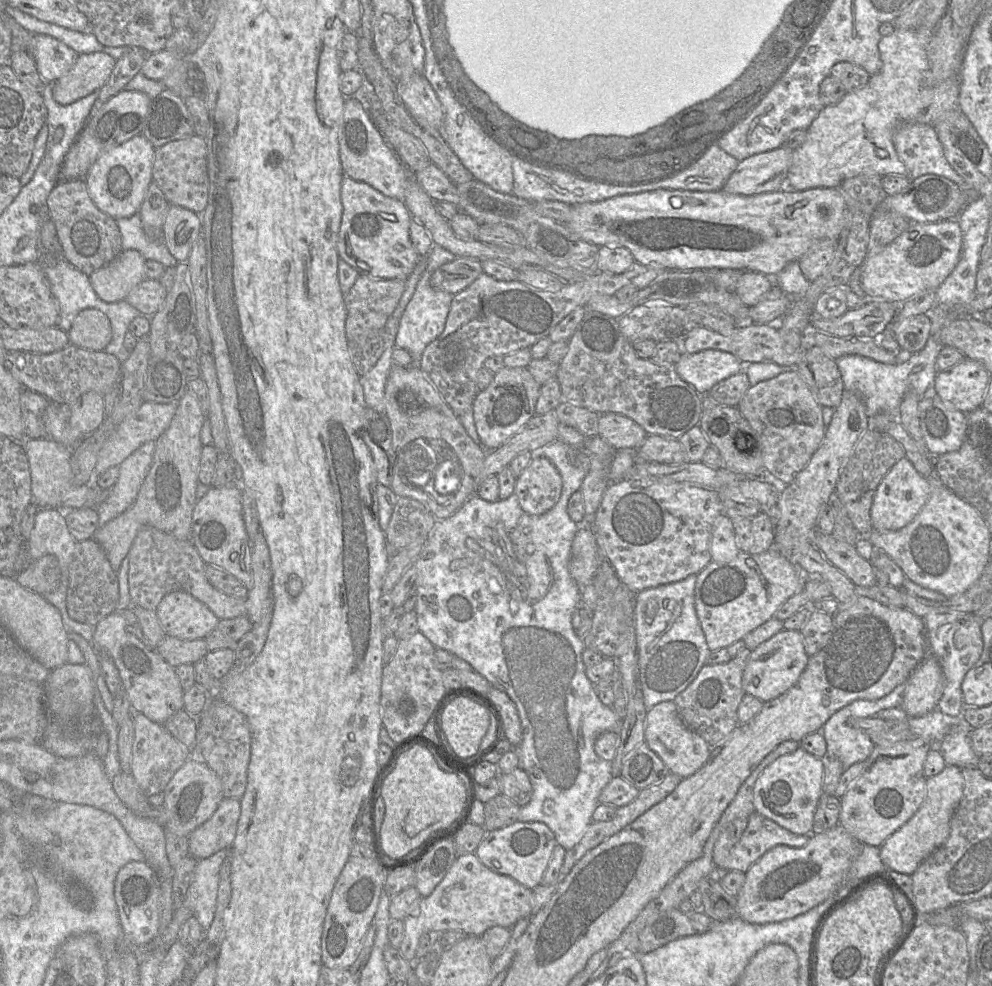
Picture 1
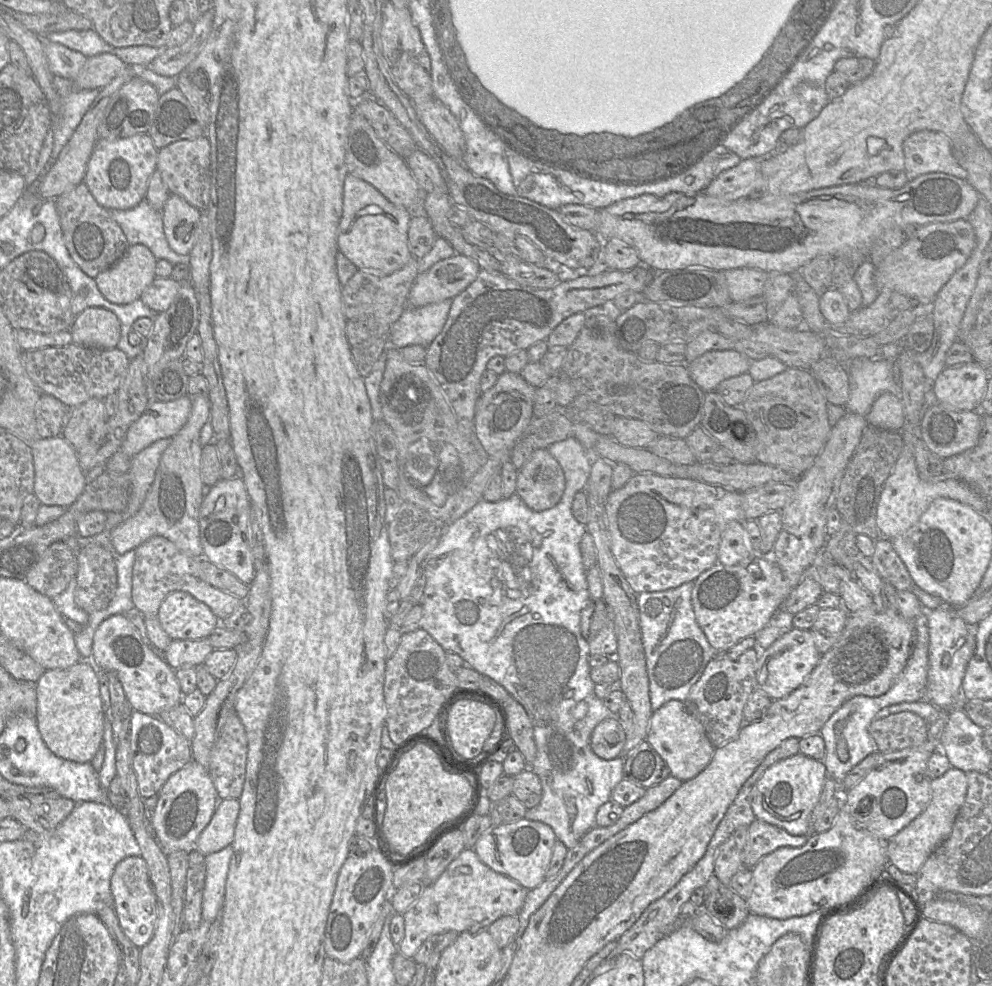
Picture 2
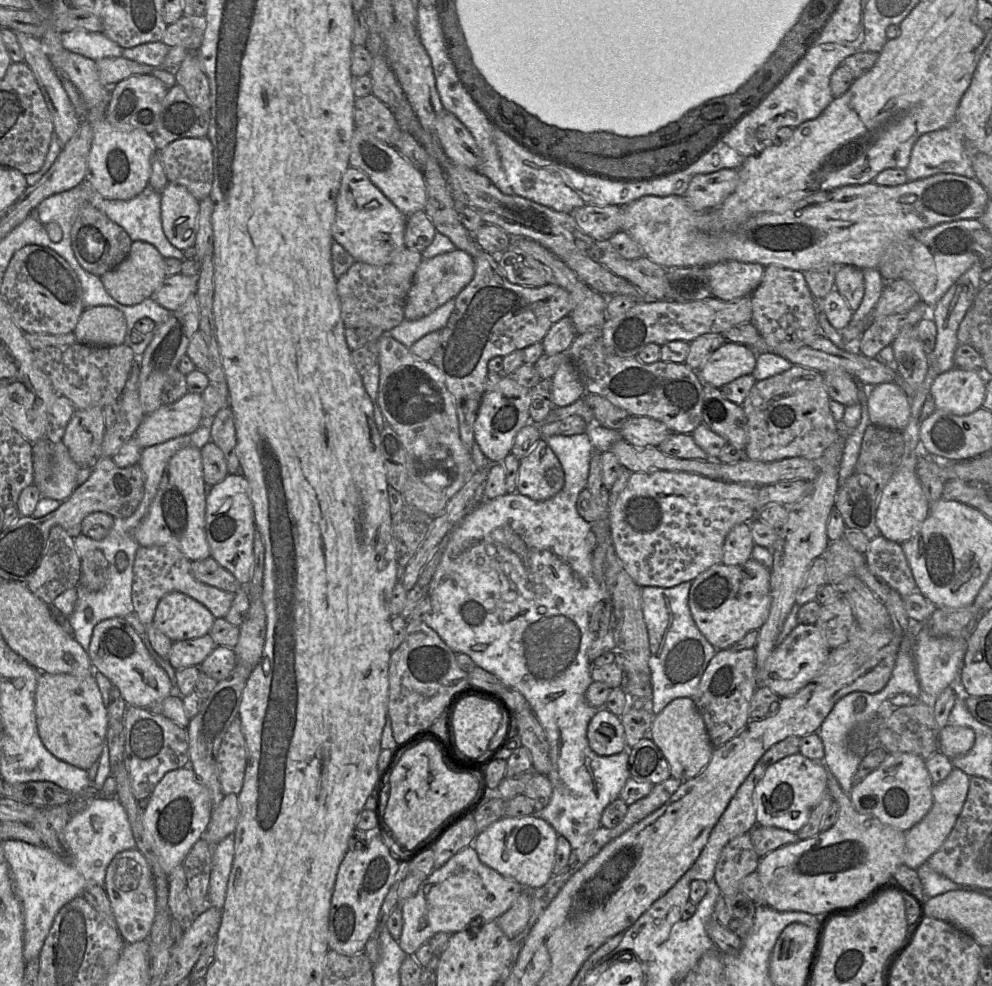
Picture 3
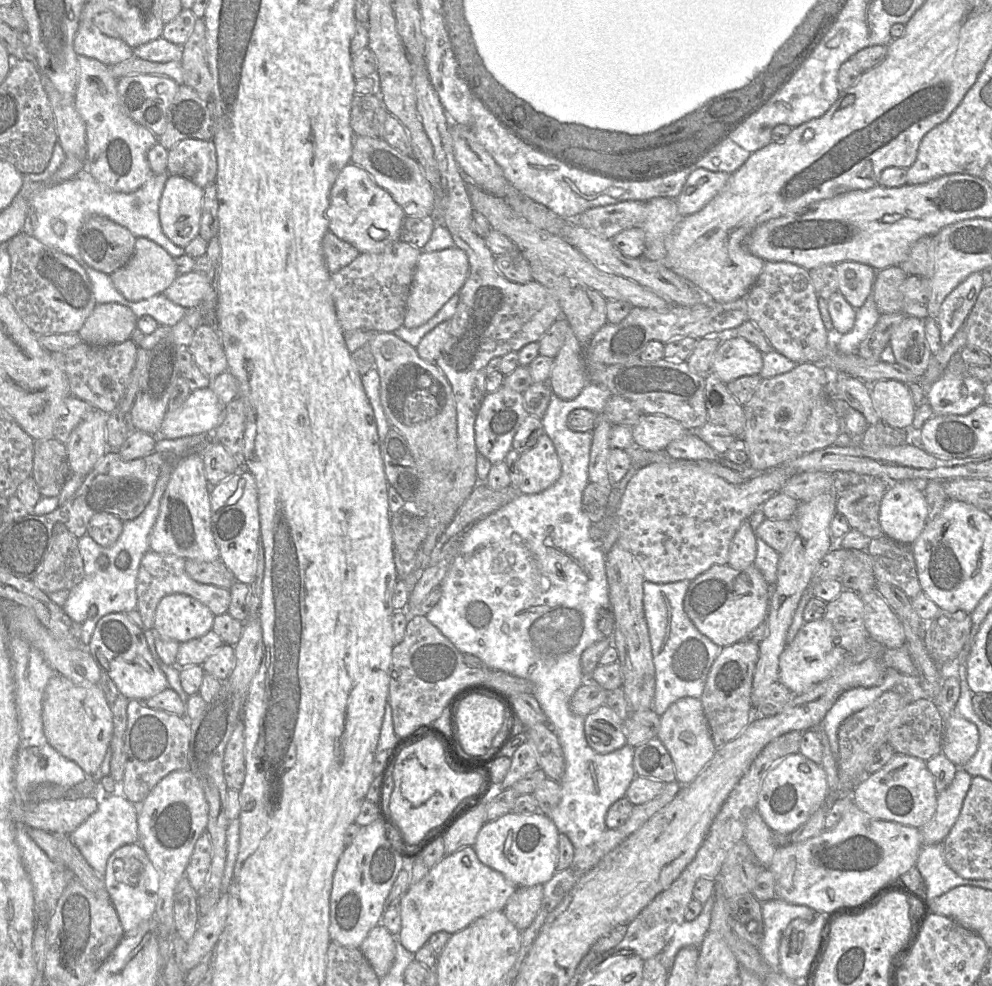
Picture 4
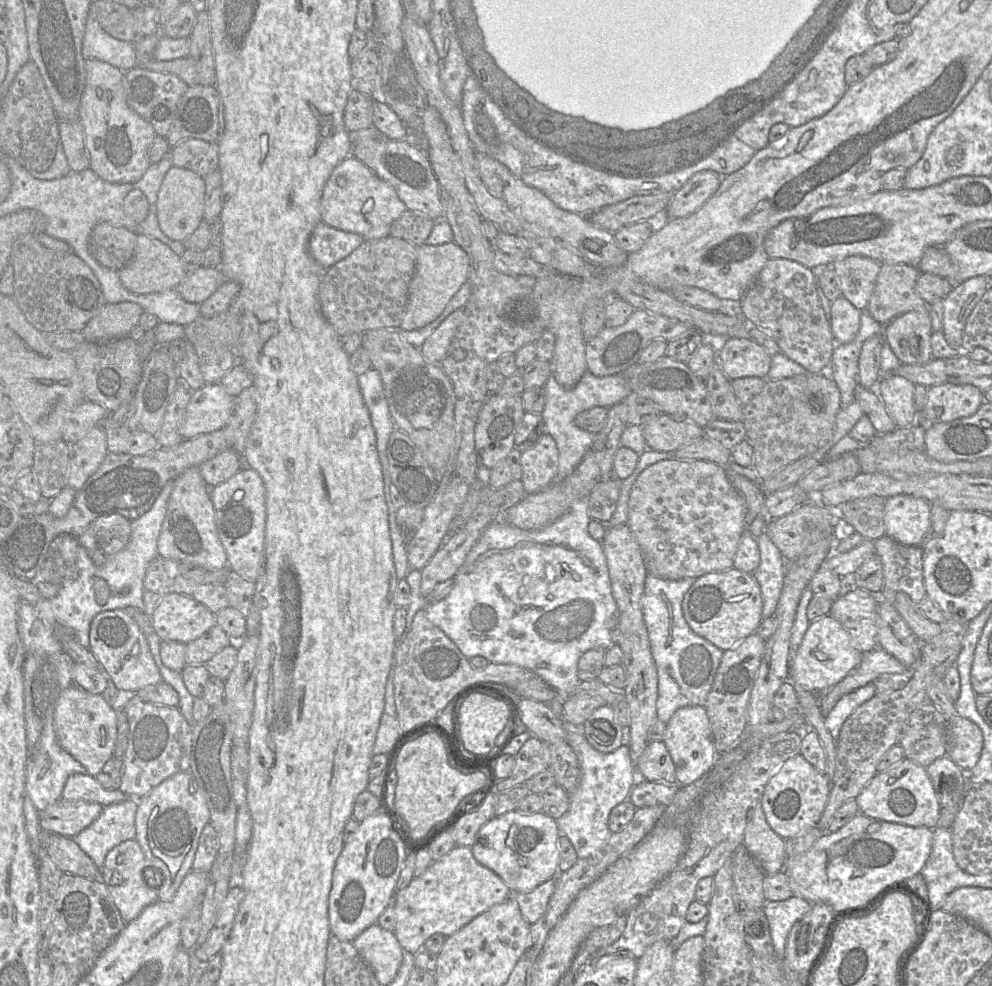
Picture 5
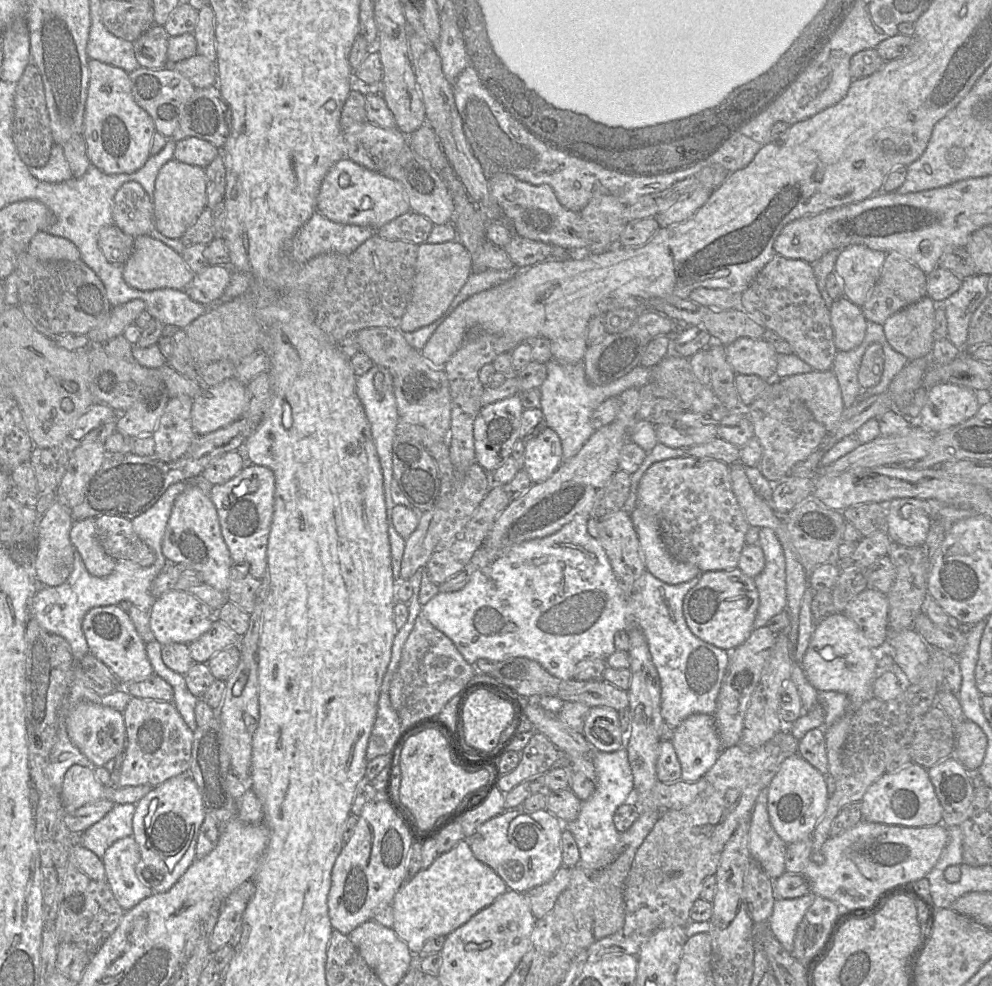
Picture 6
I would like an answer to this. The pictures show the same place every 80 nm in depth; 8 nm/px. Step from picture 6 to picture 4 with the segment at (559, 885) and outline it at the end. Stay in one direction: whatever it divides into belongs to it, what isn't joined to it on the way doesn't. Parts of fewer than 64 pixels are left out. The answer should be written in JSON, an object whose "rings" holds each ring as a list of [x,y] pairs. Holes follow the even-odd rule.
{"rings":[[[544,885],[517,887],[503,909],[507,919],[523,932],[534,921],[543,899]]]}

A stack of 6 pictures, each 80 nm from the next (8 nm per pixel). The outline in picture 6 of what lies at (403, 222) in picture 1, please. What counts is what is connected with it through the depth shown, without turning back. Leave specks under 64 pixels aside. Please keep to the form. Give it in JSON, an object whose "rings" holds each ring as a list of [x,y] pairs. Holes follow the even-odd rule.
{"rings":[[[344,157],[333,164],[322,180],[317,196],[317,211],[333,222],[367,226],[376,231],[410,211],[410,205],[404,187],[398,180]]]}

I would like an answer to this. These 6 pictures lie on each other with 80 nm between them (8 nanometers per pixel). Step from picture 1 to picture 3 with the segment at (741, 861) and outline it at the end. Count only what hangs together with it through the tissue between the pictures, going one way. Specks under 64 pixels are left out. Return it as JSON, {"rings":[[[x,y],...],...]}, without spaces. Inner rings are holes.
{"rings":[[[757,824],[750,832],[750,839],[755,852],[760,858],[788,844],[798,842],[797,833],[788,830]]]}

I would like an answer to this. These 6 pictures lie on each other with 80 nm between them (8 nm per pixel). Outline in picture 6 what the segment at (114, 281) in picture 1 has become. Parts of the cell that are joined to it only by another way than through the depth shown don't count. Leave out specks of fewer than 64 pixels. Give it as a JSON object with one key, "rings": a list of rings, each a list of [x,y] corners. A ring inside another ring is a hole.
{"rings":[[[140,235],[134,239],[133,251],[123,265],[122,274],[129,286],[142,291],[163,288],[184,290],[195,275],[185,264],[181,254],[150,235]]]}

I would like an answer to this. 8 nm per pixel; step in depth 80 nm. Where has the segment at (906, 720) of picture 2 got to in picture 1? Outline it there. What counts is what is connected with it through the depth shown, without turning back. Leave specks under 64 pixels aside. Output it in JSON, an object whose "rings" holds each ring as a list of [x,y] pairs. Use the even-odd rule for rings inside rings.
{"rings":[[[850,717],[847,722],[848,725],[867,734],[874,745],[890,746],[896,742],[911,740],[916,737],[907,721],[876,717]]]}

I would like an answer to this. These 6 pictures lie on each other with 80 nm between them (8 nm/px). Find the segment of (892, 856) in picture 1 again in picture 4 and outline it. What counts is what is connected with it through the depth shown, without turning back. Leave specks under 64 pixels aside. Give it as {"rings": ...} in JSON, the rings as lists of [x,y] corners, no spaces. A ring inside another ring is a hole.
{"rings":[[[963,769],[957,770],[952,783],[937,794],[937,807],[933,818],[920,828],[923,845],[942,843],[957,821],[972,776]]]}

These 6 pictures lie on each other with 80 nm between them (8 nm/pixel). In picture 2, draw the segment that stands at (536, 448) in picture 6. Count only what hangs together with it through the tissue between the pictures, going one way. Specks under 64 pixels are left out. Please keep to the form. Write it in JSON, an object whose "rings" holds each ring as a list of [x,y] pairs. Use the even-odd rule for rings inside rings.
{"rings":[[[545,448],[533,451],[530,459],[519,469],[516,483],[516,495],[534,511],[543,511],[554,507],[565,490],[564,472],[557,460]]]}

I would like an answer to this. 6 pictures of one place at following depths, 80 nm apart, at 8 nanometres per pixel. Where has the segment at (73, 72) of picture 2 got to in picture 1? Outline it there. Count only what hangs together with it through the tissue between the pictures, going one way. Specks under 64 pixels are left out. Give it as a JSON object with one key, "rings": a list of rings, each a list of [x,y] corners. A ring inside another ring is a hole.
{"rings":[[[36,34],[31,39],[31,55],[41,78],[50,83],[65,75],[79,54],[51,36]]]}

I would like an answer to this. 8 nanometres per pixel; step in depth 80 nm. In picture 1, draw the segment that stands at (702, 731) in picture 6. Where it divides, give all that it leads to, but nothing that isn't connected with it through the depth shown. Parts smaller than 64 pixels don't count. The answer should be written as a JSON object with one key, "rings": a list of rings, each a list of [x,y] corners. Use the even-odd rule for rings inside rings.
{"rings":[[[674,701],[661,702],[646,715],[645,742],[664,762],[671,773],[686,778],[696,773],[709,759],[711,747],[681,719]]]}

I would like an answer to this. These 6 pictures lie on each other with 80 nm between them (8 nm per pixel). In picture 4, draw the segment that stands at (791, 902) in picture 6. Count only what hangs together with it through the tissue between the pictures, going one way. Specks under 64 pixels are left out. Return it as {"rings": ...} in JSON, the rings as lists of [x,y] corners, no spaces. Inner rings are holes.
{"rings":[[[775,898],[761,902],[764,937],[759,952],[770,969],[778,969],[782,934],[794,919],[812,920],[817,912],[805,905],[795,905]]]}

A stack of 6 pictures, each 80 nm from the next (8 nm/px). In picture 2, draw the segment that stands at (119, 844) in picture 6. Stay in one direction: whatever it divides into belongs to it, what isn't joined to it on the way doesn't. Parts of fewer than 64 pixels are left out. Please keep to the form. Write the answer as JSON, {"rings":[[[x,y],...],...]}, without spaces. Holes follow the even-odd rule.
{"rings":[[[129,856],[121,860],[110,880],[112,906],[119,924],[127,938],[139,949],[151,939],[157,920],[157,900],[150,882],[148,867],[140,856]]]}

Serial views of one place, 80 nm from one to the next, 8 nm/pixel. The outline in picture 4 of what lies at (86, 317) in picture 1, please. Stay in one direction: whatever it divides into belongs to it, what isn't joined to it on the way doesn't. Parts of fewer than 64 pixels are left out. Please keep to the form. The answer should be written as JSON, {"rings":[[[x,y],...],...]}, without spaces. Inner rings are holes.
{"rings":[[[118,303],[97,304],[78,335],[90,345],[109,345],[128,339],[137,327],[137,316],[127,306]]]}

